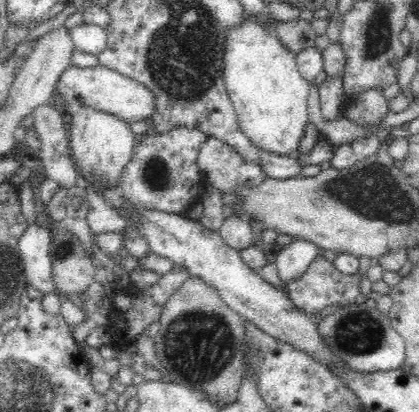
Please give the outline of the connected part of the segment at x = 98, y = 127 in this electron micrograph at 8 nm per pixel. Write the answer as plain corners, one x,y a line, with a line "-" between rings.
88,106
76,108
68,117
70,156
78,174
88,186
101,195
108,188
116,188
126,163
132,157
137,136
128,126
128,122

